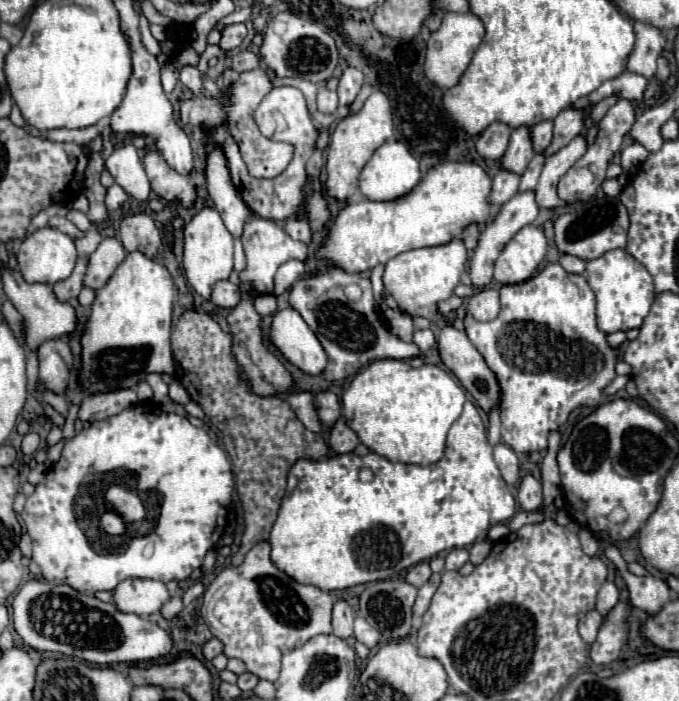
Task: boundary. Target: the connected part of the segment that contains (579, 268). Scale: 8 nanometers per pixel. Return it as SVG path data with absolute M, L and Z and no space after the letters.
M560 255L560 261L558 261L566 271L570 271L570 273L578 273L578 275L582 275L584 273L584 267L586 267L586 261L582 261L582 259L578 259L578 257L574 257L574 255Z

